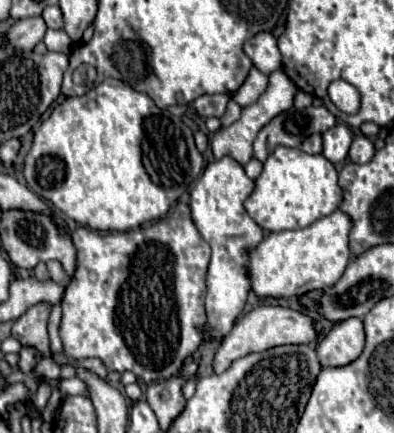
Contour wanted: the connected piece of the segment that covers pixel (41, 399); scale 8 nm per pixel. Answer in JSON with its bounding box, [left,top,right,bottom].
[34,383,50,411]

